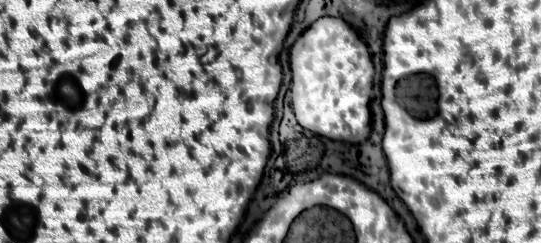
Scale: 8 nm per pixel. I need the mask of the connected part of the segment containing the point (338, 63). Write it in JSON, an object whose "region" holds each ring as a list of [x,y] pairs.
{"region":[[[320,17],[290,49],[292,111],[296,121],[322,137],[362,143],[370,135],[374,65],[366,43],[342,17]]]}

